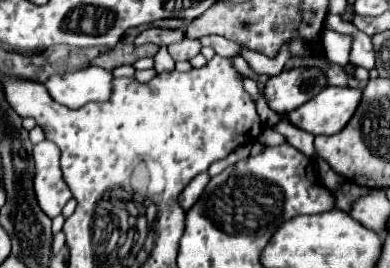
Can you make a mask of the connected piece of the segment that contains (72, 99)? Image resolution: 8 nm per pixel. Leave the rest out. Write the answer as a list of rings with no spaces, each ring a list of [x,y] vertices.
[[[89,66],[63,76],[51,76],[45,82],[51,98],[67,108],[81,108],[87,102],[103,102],[111,96],[111,70]]]

